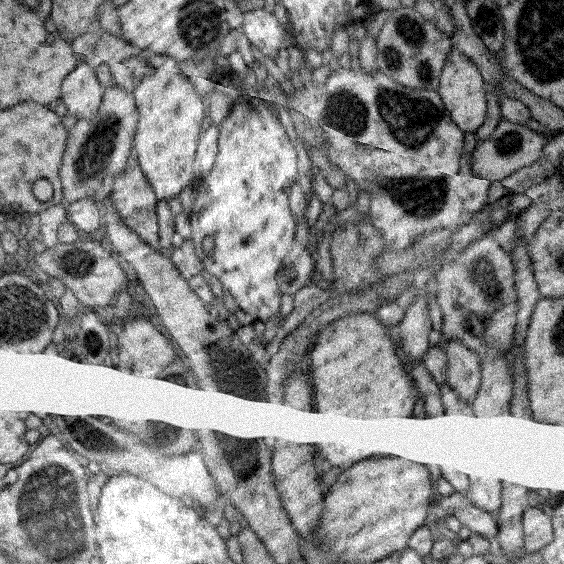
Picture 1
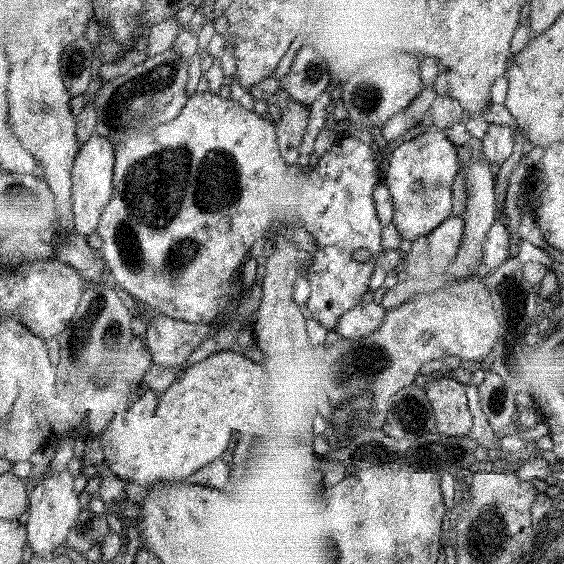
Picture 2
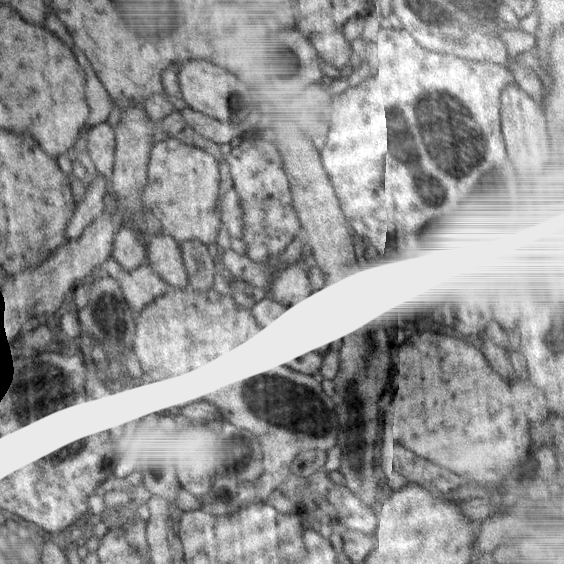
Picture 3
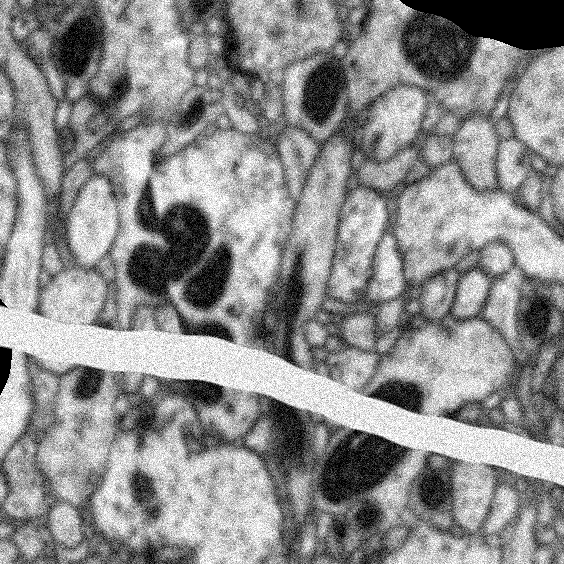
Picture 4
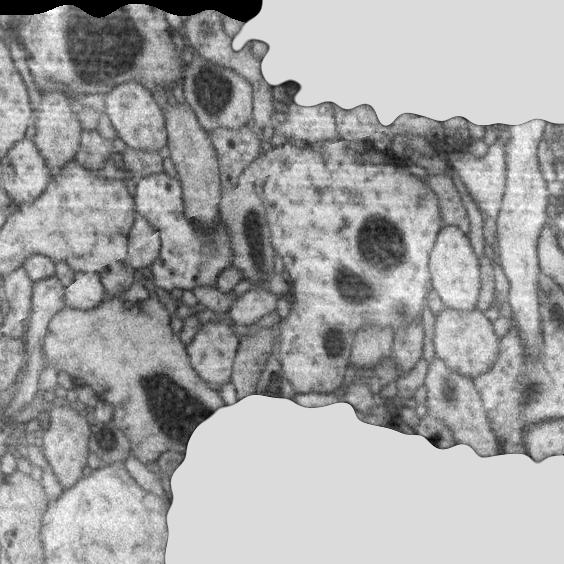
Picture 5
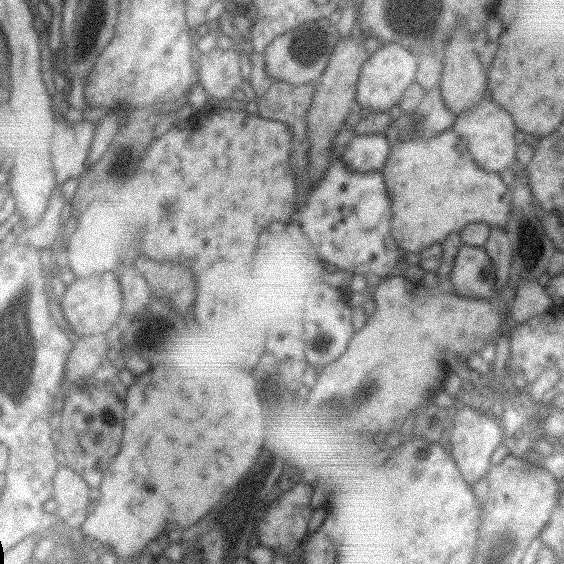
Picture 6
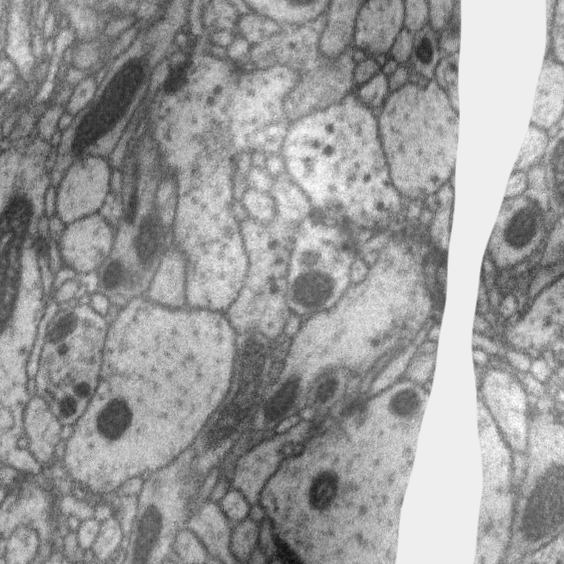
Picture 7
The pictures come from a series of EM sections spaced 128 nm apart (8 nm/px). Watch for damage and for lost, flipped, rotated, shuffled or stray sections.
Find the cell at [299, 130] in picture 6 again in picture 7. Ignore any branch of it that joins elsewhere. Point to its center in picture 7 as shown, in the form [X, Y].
[324, 82]

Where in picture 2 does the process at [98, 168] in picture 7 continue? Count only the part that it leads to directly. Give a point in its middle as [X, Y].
[91, 176]

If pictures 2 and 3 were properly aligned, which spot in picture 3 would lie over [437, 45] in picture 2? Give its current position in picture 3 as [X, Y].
[161, 58]

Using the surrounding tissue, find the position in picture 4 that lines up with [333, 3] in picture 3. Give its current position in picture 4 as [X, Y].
[259, 52]

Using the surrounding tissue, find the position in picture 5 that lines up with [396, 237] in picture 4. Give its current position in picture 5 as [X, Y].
[133, 233]

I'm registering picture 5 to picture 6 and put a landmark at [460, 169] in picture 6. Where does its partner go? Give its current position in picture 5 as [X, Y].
[57, 198]

